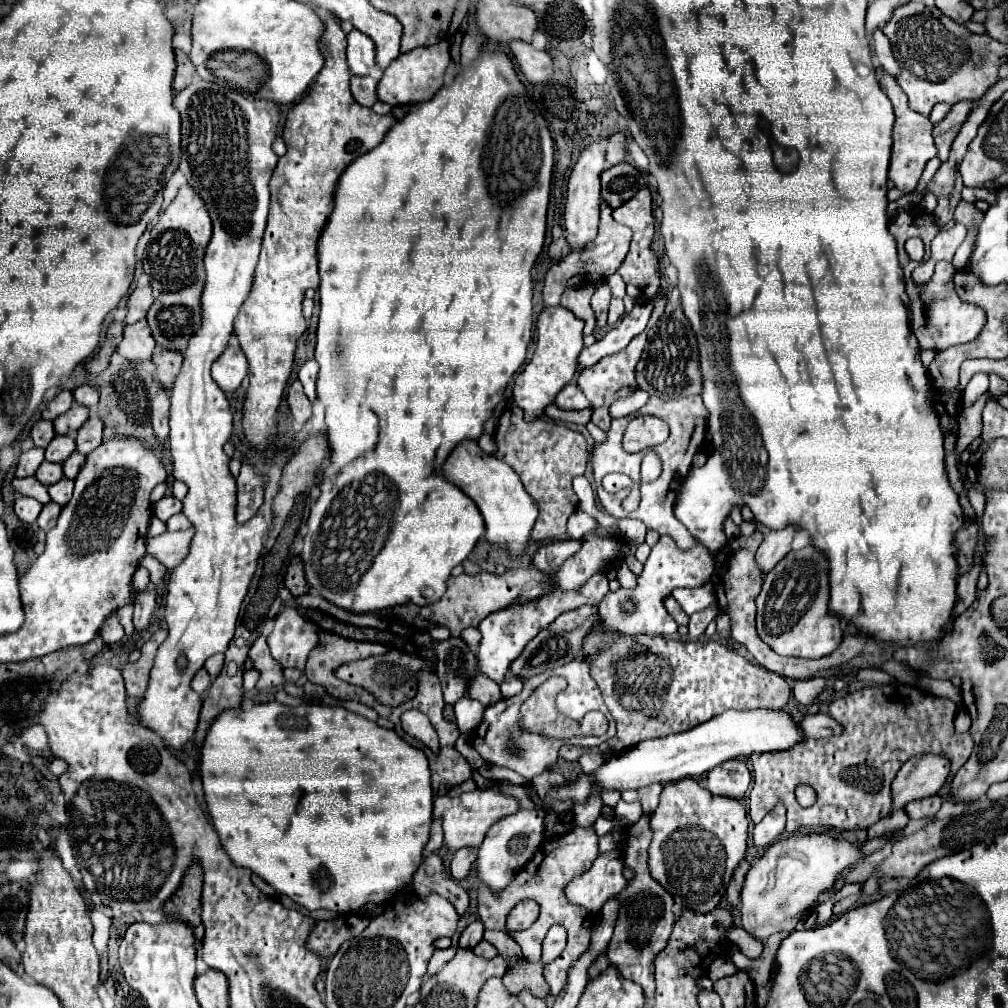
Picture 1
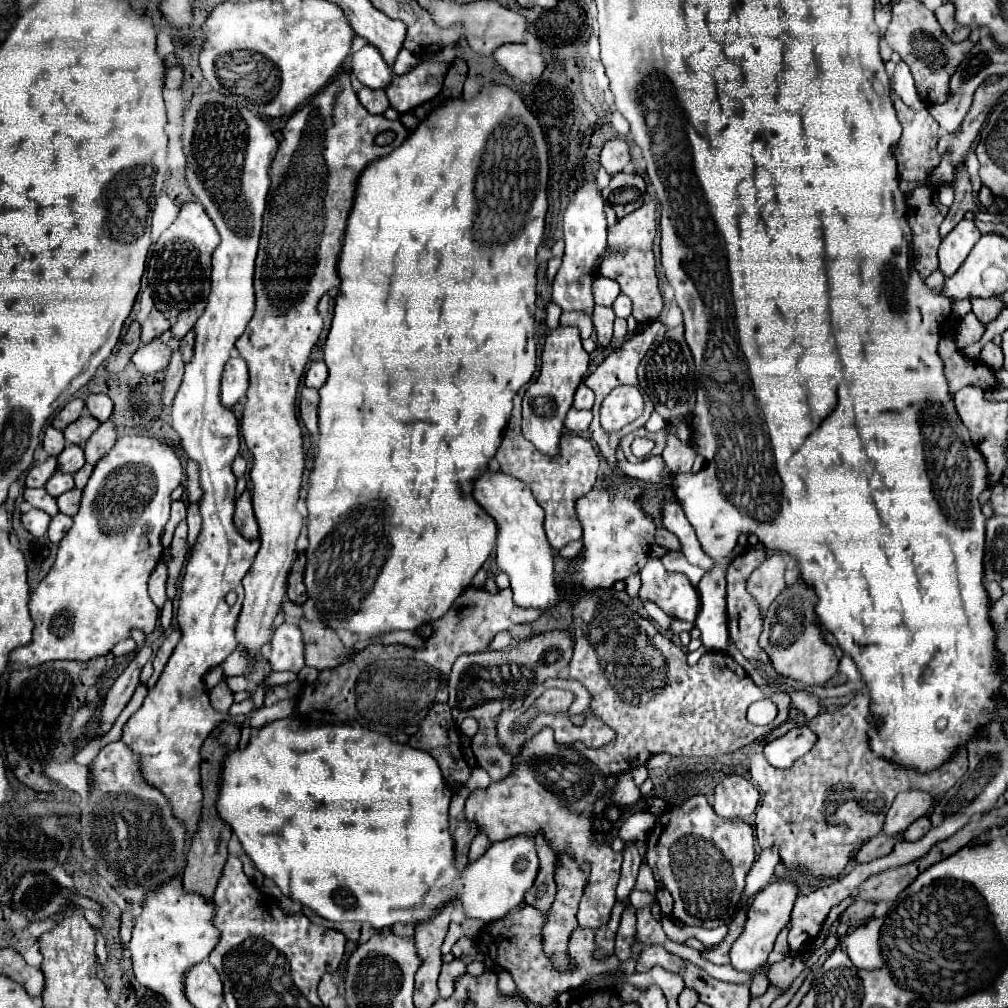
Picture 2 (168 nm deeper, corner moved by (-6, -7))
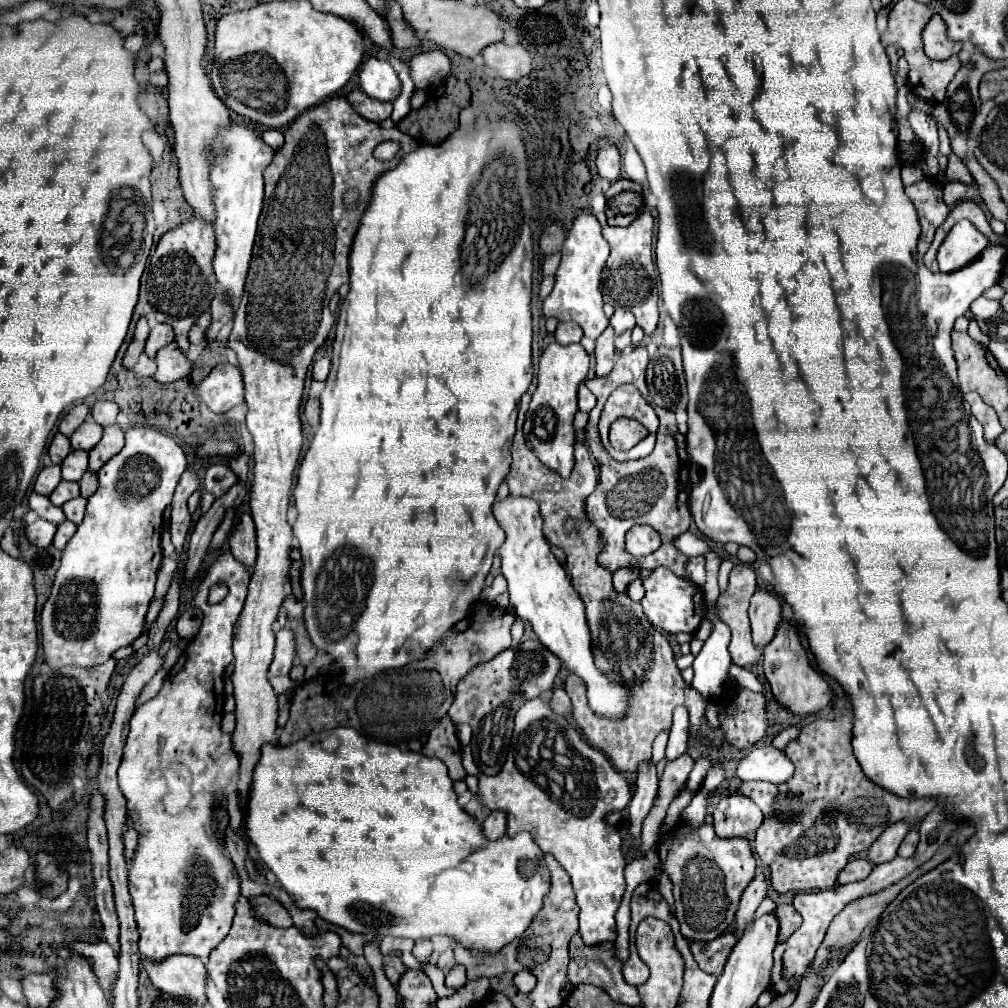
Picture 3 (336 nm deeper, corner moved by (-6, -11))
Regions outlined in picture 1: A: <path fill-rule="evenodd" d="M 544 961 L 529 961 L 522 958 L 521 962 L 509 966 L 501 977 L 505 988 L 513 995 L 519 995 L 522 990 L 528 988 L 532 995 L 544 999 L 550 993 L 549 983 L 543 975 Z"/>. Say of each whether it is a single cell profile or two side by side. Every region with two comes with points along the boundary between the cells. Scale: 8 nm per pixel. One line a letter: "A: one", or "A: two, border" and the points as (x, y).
A: one

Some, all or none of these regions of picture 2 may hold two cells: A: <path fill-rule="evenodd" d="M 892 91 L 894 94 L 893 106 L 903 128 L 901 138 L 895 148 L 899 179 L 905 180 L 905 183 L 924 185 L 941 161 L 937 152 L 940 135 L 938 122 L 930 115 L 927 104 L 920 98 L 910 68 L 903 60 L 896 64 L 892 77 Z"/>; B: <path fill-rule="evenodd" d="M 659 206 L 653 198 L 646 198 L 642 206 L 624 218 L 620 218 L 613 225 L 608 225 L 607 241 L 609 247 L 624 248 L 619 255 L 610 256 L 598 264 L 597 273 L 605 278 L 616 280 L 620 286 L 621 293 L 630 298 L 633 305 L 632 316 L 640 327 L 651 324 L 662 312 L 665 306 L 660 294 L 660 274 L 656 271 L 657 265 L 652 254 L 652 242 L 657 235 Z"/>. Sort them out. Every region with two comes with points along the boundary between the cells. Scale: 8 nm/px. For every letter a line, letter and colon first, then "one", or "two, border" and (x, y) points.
A: two, border (894, 96), (898, 96), (912, 107), (926, 107)
B: one

